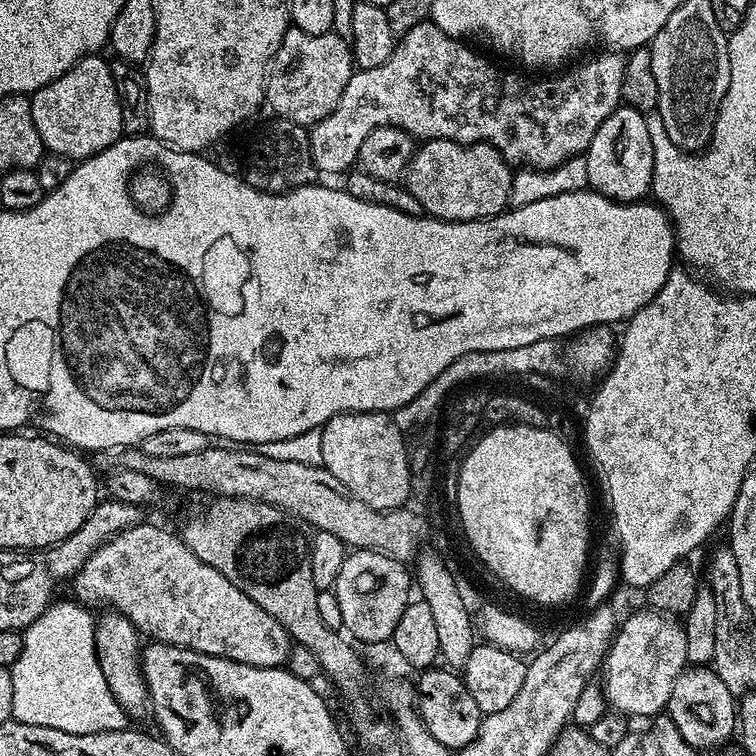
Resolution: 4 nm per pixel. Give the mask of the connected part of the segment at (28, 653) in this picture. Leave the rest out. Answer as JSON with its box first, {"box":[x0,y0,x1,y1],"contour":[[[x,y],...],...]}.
{"box":[10,598,130,734],"contour":[[[70,598],[67,599],[57,599],[30,627],[23,629],[22,654],[18,654],[18,658],[13,662],[10,669],[14,678],[14,710],[12,711],[12,719],[18,722],[30,722],[30,726],[54,726],[54,730],[66,730],[66,734],[98,734],[99,732],[127,728],[130,724],[130,718],[122,710],[122,706],[118,706],[110,686],[106,684],[106,674],[102,674],[102,666],[98,666],[98,654],[96,653],[96,643],[94,642],[97,617],[89,609],[85,608],[83,604]]]}

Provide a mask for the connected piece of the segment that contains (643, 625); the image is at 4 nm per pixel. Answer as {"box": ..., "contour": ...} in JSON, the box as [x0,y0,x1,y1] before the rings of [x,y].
{"box":[602,610,686,718],"contour":[[[643,610],[623,617],[612,638],[608,655],[602,663],[602,681],[607,707],[625,718],[631,716],[655,717],[668,707],[670,690],[684,673],[686,634],[679,619],[655,610]]]}

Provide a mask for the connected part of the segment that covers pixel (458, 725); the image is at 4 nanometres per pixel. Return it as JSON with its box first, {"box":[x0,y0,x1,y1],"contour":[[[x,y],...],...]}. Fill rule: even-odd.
{"box":[414,666,485,750],"contour":[[[433,666],[419,673],[420,681],[414,687],[414,703],[426,730],[442,742],[442,746],[459,750],[470,746],[474,738],[478,738],[480,723],[484,721],[485,713],[478,710],[478,702],[466,690],[463,679],[455,671],[444,666]]]}

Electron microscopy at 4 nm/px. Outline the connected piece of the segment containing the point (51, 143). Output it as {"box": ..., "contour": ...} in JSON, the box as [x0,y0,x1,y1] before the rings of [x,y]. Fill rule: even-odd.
{"box":[30,54,124,162],"contour":[[[99,54],[84,56],[73,68],[66,70],[66,74],[31,93],[30,99],[34,126],[45,149],[74,162],[98,155],[121,139],[124,132],[122,106],[114,86],[112,65],[103,61]]]}

